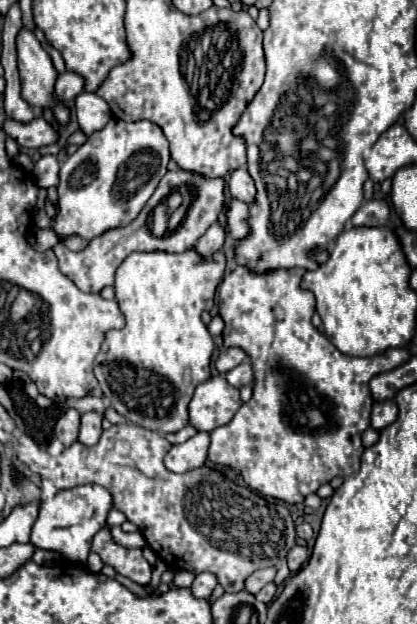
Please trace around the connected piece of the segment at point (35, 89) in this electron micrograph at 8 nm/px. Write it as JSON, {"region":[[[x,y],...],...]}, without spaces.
{"region":[[[21,29],[17,35],[17,65],[19,65],[19,79],[21,79],[21,97],[31,105],[31,107],[47,107],[53,113],[53,121],[59,127],[69,125],[71,121],[71,109],[67,105],[63,105],[57,95],[55,95],[55,79],[57,79],[57,71],[51,63],[49,53],[41,47],[39,39],[27,31]]]}

